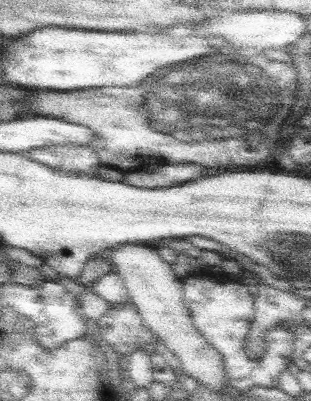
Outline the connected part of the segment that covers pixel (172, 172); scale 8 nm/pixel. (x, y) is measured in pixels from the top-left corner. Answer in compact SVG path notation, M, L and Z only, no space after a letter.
M168 164L158 168L152 174L146 174L144 170L138 172L128 172L124 174L124 183L140 188L164 188L174 184L182 184L188 180L196 180L202 176L202 166L200 164Z

